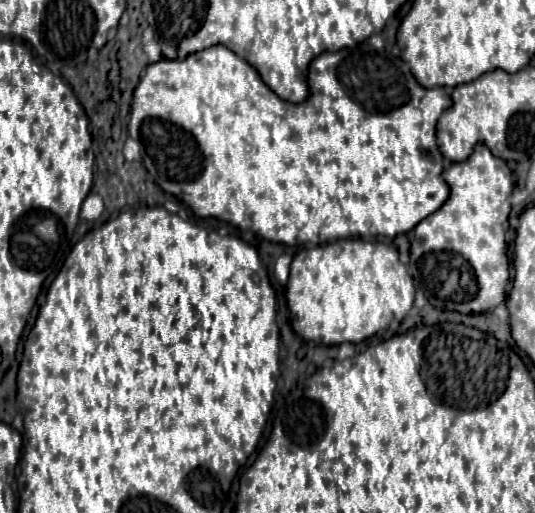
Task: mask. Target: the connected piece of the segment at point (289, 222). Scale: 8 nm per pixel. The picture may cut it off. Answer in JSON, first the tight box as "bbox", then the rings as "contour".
{"bbox":[128,42,450,246],"contour":[[[362,42],[354,48],[342,48],[338,52],[322,52],[316,56],[308,66],[308,86],[310,94],[300,104],[290,104],[278,98],[258,76],[258,72],[242,58],[234,56],[226,46],[214,44],[206,50],[188,54],[184,60],[168,60],[162,58],[160,62],[148,64],[144,70],[144,76],[140,78],[132,106],[130,106],[130,120],[128,120],[128,134],[130,138],[138,140],[142,146],[142,164],[148,170],[148,174],[158,182],[158,186],[174,194],[178,200],[188,204],[192,212],[200,218],[214,216],[224,222],[230,222],[236,228],[250,230],[262,238],[268,238],[272,242],[282,242],[288,246],[312,243],[315,245],[340,238],[354,238],[354,236],[396,236],[410,232],[420,220],[436,212],[448,198],[448,186],[442,180],[442,154],[436,146],[436,122],[438,116],[444,112],[444,108],[450,106],[450,96],[444,88],[424,88],[420,86],[408,64],[402,58],[388,58],[380,52],[376,52],[370,44]]]}

